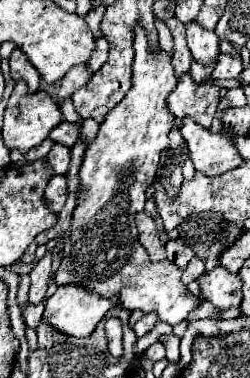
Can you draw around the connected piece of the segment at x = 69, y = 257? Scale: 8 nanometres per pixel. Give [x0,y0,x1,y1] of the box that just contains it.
[55,24,201,326]

